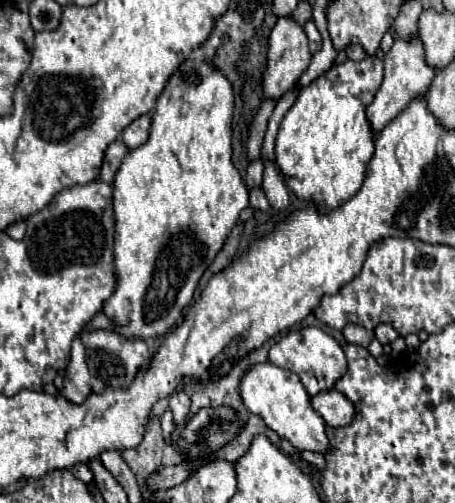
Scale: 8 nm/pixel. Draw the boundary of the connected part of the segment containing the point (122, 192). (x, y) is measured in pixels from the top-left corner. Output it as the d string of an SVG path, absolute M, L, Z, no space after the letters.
M184 61L178 71L170 77L170 81L166 83L162 95L158 97L156 103L156 113L152 117L152 127L150 127L150 137L148 141L138 147L132 149L114 179L114 215L116 215L116 243L114 243L114 265L116 265L116 273L118 273L118 285L114 295L106 301L104 305L104 313L114 321L114 329L118 333L122 333L124 337L130 339L148 339L154 335L164 335L180 317L184 307L192 301L194 297L194 289L202 277L202 273L206 271L206 267L214 261L214 257L220 253L220 249L224 247L230 231L236 227L236 223L240 221L240 211L244 207L248 207L248 191L246 185L238 173L238 169L232 163L232 117L234 117L234 89L232 89L232 81L212 65L212 61Z

